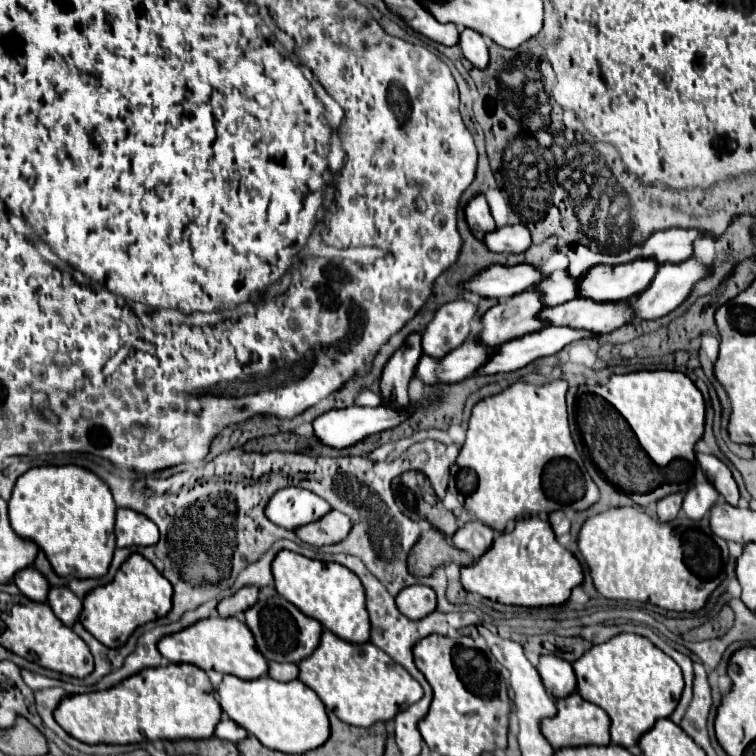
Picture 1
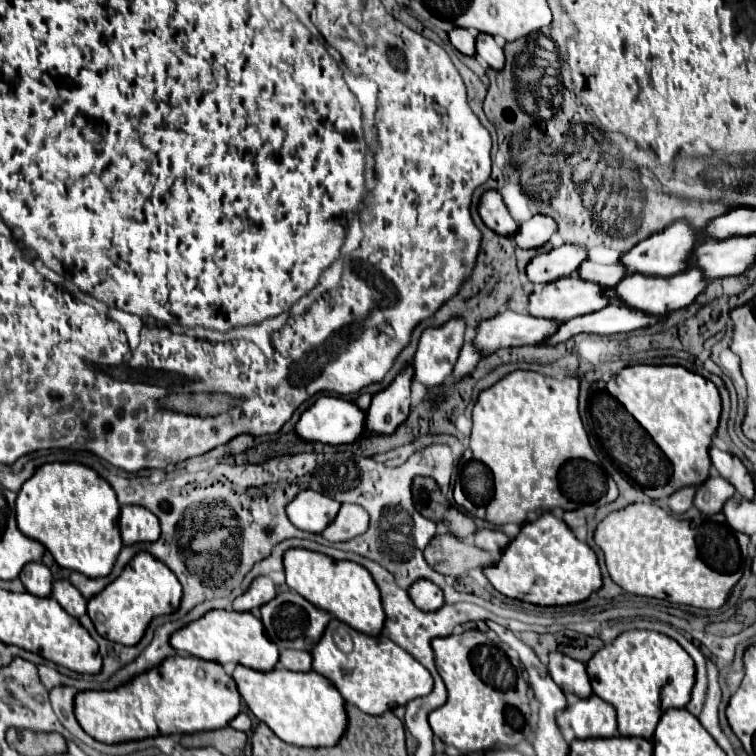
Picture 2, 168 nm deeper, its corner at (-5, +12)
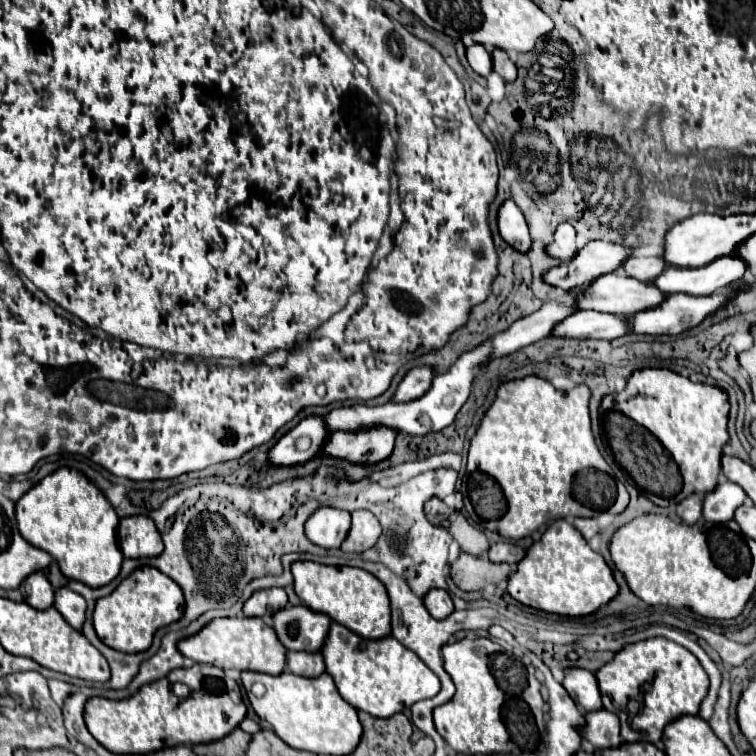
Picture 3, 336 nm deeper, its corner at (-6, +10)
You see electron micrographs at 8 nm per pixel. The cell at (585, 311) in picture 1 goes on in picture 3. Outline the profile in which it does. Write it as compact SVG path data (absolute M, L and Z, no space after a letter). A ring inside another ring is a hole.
M718 258L700 268L668 266L652 282L666 296L678 294L678 292L706 296L726 288L734 280L740 280L744 274L746 274L746 264L740 258Z

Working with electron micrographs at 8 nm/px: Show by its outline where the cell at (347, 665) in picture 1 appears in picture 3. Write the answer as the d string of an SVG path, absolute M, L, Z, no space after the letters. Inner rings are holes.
M334 622L320 652L326 662L326 672L334 678L340 696L354 708L376 718L390 718L392 714L404 712L404 708L440 692L438 676L392 636L366 640ZM344 636L348 640L344 640Z

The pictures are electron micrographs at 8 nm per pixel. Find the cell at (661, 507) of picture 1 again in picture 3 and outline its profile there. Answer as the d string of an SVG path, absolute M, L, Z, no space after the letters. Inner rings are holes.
M692 494L692 496L684 498L682 502L678 502L676 512L682 518L682 522L694 524L702 516L702 500L704 500L702 494Z

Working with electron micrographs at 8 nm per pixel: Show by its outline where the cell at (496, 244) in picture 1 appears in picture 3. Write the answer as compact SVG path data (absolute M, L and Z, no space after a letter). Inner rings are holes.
M558 224L552 242L546 246L546 254L560 258L560 260L570 260L576 254L578 246L576 246L576 232L570 224Z

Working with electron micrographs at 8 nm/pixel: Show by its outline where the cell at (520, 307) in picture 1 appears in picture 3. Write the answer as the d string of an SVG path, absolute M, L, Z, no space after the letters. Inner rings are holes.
M604 274L598 278L598 282L590 282L590 286L584 286L578 290L578 310L596 310L606 314L636 314L646 308L658 306L666 296L652 286L650 282L638 282L634 278L628 278L624 274Z

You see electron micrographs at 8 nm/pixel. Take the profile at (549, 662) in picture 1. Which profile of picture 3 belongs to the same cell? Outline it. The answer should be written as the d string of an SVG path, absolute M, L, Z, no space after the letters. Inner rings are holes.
M570 666L564 668L564 680L562 686L566 688L566 692L570 694L570 698L580 704L580 708L584 712L590 710L600 710L602 708L602 700L600 700L600 690L598 690L598 682L596 676L584 668L578 666Z

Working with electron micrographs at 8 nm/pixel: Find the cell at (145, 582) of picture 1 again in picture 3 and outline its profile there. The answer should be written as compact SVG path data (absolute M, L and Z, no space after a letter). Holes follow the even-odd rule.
M140 566L124 578L116 590L96 602L94 628L102 642L120 652L144 652L150 648L154 632L176 622L184 612L184 594L180 586L158 568Z

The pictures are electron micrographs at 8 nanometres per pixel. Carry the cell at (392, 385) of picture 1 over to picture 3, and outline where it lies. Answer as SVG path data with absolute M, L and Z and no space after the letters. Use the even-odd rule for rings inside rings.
M372 426L370 430L356 430L356 432L334 432L326 446L322 448L322 454L344 458L350 462L362 462L362 464L374 464L390 456L394 442L396 442L394 430L386 426Z

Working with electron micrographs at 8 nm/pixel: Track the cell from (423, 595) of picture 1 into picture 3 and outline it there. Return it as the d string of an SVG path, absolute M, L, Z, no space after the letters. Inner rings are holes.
M432 588L424 596L424 606L438 620L442 620L442 618L446 618L446 616L450 616L454 612L454 604L452 604L450 594L446 590L440 590L440 588Z

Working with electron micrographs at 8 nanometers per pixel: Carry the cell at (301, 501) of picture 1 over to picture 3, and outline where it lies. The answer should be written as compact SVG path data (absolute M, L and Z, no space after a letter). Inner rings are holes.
M320 506L304 522L304 534L322 548L340 548L350 528L350 512L332 506Z

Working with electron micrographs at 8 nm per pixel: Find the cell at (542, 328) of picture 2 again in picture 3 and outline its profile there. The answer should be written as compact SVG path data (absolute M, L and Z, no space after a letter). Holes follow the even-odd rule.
M580 310L558 322L550 336L558 338L620 338L628 334L626 316L598 314L594 310Z

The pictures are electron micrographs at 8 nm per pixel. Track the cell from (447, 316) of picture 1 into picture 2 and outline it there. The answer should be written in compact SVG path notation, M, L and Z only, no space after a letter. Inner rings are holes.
M461 318L449 320L441 328L427 328L413 358L413 382L425 388L443 384L457 362L463 334L465 324L461 324Z

